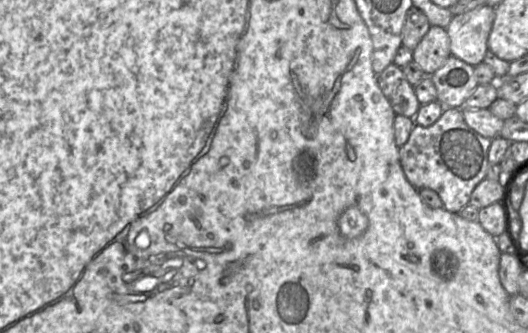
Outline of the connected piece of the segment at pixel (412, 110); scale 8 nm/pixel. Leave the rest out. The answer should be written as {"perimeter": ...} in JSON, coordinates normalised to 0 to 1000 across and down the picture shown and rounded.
{"perimeter":[[[741,189],[714,231],[718,261],[746,336],[784,354],[799,312],[788,291],[784,258],[771,240],[761,204]]]}

